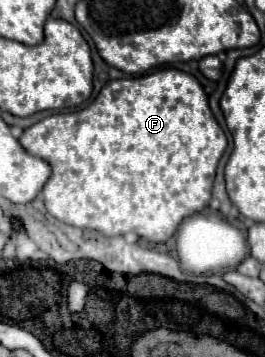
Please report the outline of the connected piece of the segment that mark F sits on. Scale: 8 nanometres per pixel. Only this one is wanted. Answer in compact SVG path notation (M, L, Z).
M159 69L159 71L139 75L139 77L125 77L125 79L111 81L101 89L99 97L89 107L85 107L81 111L75 111L75 113L57 113L57 115L51 115L47 119L41 119L39 123L35 123L33 127L23 131L19 141L31 155L37 155L37 157L45 159L53 169L53 175L49 177L49 181L43 187L45 207L53 217L57 217L59 221L63 221L67 225L73 225L73 227L99 231L107 237L137 233L139 237L147 239L151 243L165 243L177 231L179 223L185 217L191 217L191 215L203 211L209 205L217 163L219 163L219 159L221 159L221 155L227 147L225 131L219 127L217 119L213 117L213 113L209 109L209 103L207 103L207 95L205 95L201 83L193 75L183 73L179 69Z

